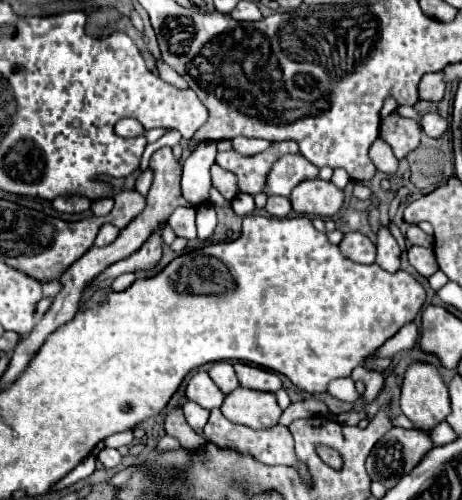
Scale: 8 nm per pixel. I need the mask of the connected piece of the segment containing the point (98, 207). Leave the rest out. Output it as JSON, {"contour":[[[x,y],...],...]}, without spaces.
{"contour":[[[103,197],[91,203],[91,211],[93,215],[107,215],[113,209],[113,199],[111,197]]]}

